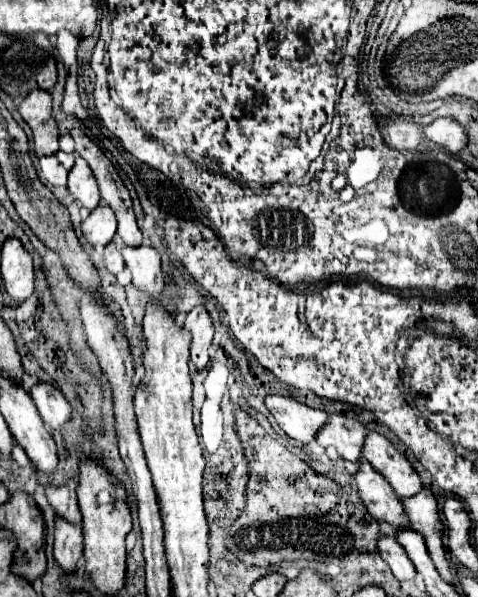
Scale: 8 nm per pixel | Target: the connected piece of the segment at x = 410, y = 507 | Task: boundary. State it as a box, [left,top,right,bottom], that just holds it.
[402,489,452,581]

